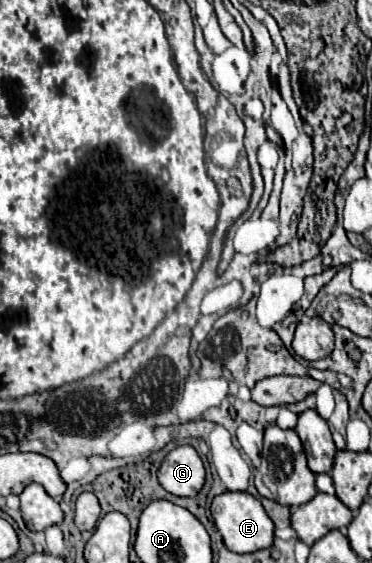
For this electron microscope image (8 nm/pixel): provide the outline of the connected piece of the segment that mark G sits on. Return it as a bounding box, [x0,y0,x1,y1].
[157,446,205,496]

